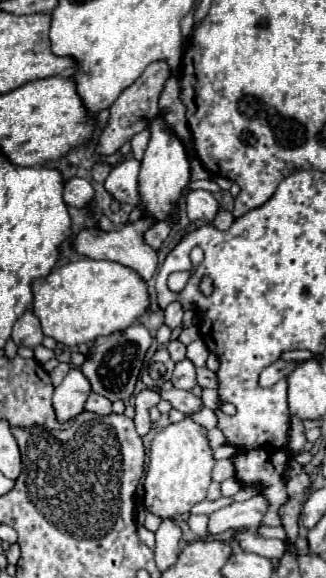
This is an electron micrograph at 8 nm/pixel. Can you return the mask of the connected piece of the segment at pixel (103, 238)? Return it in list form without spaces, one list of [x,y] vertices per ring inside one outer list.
[[[142,218],[138,220],[136,224],[128,224],[126,228],[122,230],[114,230],[114,232],[102,232],[102,230],[82,230],[78,236],[76,236],[76,250],[88,258],[94,258],[94,260],[112,260],[112,262],[118,262],[122,266],[130,266],[134,268],[144,280],[150,280],[156,272],[156,266],[158,266],[158,254],[154,248],[150,248],[146,242],[144,242],[144,232],[154,224],[156,220],[154,218]]]

